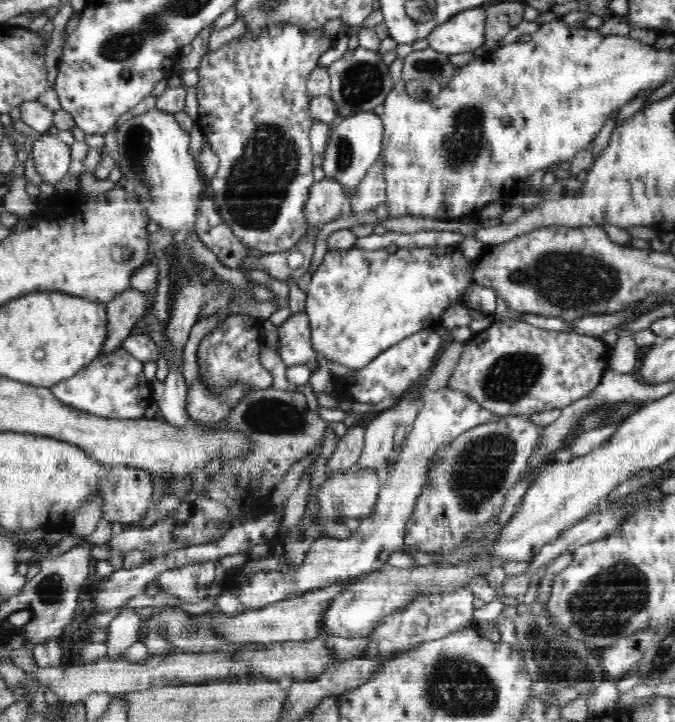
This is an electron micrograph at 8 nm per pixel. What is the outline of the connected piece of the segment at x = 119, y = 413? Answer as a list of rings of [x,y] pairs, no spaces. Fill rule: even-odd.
[[[122,346],[115,351],[100,354],[86,368],[49,389],[60,402],[91,415],[107,419],[141,419],[154,400],[153,385],[146,378],[143,368],[143,362]]]

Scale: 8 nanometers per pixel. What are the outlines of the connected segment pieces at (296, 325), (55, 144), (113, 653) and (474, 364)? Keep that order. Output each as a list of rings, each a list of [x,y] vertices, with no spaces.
[[[303,312],[292,315],[278,326],[279,355],[287,367],[304,365],[316,370],[318,358],[312,348],[311,330],[308,316]]]
[[[57,130],[40,133],[31,148],[32,162],[42,181],[55,186],[70,170],[70,147],[58,136]]]
[[[121,608],[119,614],[107,626],[108,655],[106,659],[113,662],[124,660],[126,650],[139,640],[140,622],[140,615],[136,613],[135,608]]]
[[[505,319],[494,322],[487,329],[474,332],[466,341],[461,358],[448,380],[447,386],[466,393],[466,397],[478,402],[480,407],[495,416],[521,413],[530,416],[536,412],[563,409],[571,402],[588,396],[608,370],[608,348],[601,338],[570,332],[558,332],[538,328],[518,320]]]

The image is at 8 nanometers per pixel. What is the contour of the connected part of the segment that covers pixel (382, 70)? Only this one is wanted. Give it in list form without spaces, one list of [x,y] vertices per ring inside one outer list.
[[[361,47],[346,51],[346,55],[336,60],[328,70],[332,83],[330,98],[338,109],[336,121],[358,112],[374,111],[378,106],[383,105],[390,94],[390,89],[395,86],[390,78],[389,66],[378,58],[377,52]]]

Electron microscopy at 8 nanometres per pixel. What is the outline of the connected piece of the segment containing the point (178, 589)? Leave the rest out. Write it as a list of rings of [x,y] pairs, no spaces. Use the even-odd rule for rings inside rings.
[[[215,562],[186,565],[163,571],[155,580],[160,583],[161,592],[170,593],[184,602],[197,603],[207,598],[208,589],[215,580],[215,568]]]

